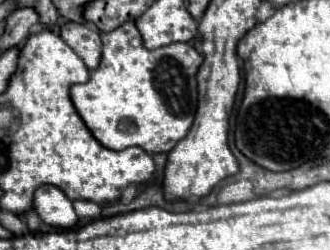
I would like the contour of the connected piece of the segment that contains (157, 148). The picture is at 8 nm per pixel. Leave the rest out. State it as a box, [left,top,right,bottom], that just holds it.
[71,21,203,153]

